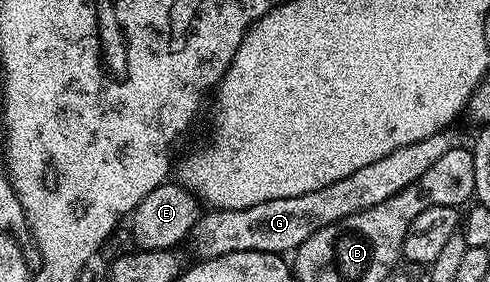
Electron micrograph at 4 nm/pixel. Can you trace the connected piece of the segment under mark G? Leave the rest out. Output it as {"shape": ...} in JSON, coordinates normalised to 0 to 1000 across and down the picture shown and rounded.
{"shape":[[[912,468],[878,475],[867,496],[827,511],[827,525],[794,539],[794,553],[778,553],[778,567],[761,567],[761,582],[729,596],[729,610],[704,624],[704,638],[688,638],[688,652],[663,652],[663,667],[647,667],[647,681],[622,681],[622,695],[541,709],[541,723],[516,723],[516,738],[490,745],[424,741],[398,787],[396,911],[412,922],[459,908],[467,894],[549,894],[576,904],[600,894],[614,865],[622,865],[622,851],[631,851],[631,837],[639,837],[639,823],[671,794],[688,794],[688,780],[704,780],[704,766],[745,752],[745,738],[761,738],[761,723],[778,723],[778,709],[810,695],[818,667],[835,667],[851,624],[867,624],[867,610],[876,610],[876,596],[884,596],[884,582],[892,582],[892,567],[900,567],[900,553],[924,525],[916,479]]]}

